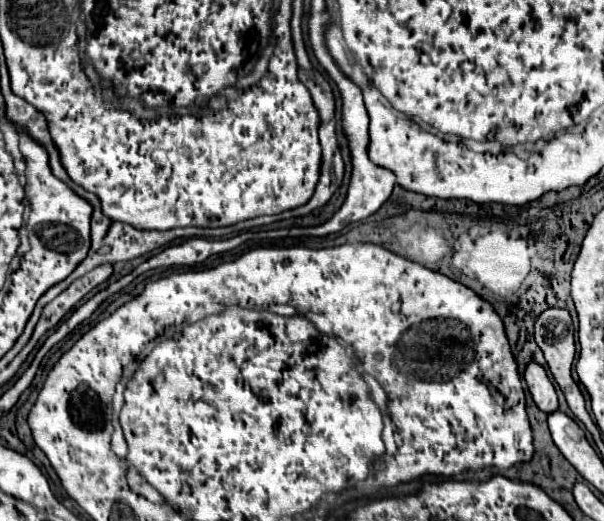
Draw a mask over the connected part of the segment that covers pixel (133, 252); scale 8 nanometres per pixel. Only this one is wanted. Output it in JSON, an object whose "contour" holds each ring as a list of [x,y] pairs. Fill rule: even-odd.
{"contour":[[[100,218],[102,220],[102,230],[96,232],[96,252],[88,252],[86,258],[76,266],[76,272],[72,272],[66,280],[62,280],[60,284],[54,284],[42,298],[44,300],[54,300],[64,288],[68,288],[68,284],[72,284],[76,278],[84,276],[86,272],[90,272],[92,268],[96,266],[102,266],[102,264],[116,264],[116,262],[124,262],[124,260],[132,260],[132,258],[138,258],[142,254],[148,254],[148,252],[154,252],[162,246],[168,246],[170,242],[174,242],[176,238],[192,238],[192,236],[200,236],[200,238],[208,238],[210,230],[206,228],[174,228],[174,230],[168,230],[168,232],[156,232],[156,230],[136,230],[132,228],[130,224],[124,224],[124,222],[116,222],[116,220],[110,220],[110,218]]]}

